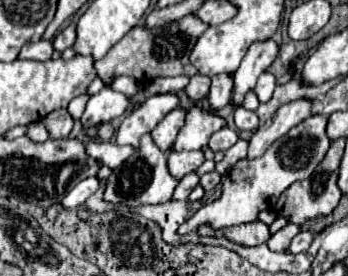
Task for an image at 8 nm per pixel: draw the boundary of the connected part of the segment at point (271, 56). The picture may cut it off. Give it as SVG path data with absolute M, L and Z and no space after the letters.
M273 40L257 42L257 46L249 48L249 54L245 54L241 66L233 74L233 94L231 94L233 106L243 104L245 94L255 88L259 74L263 74L269 68L269 64L275 60L277 52L279 52L279 46Z

